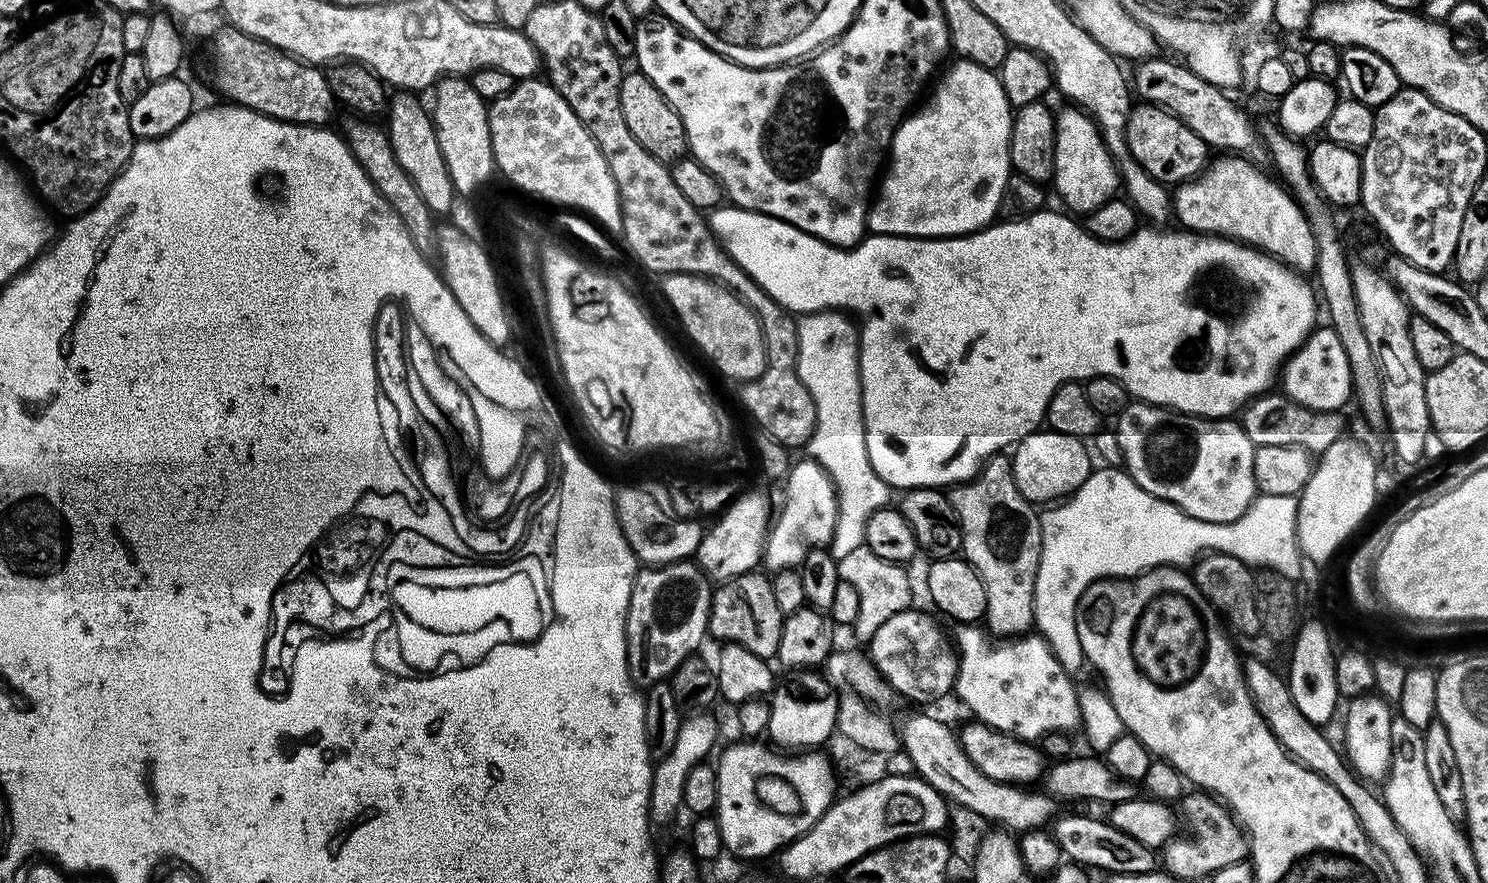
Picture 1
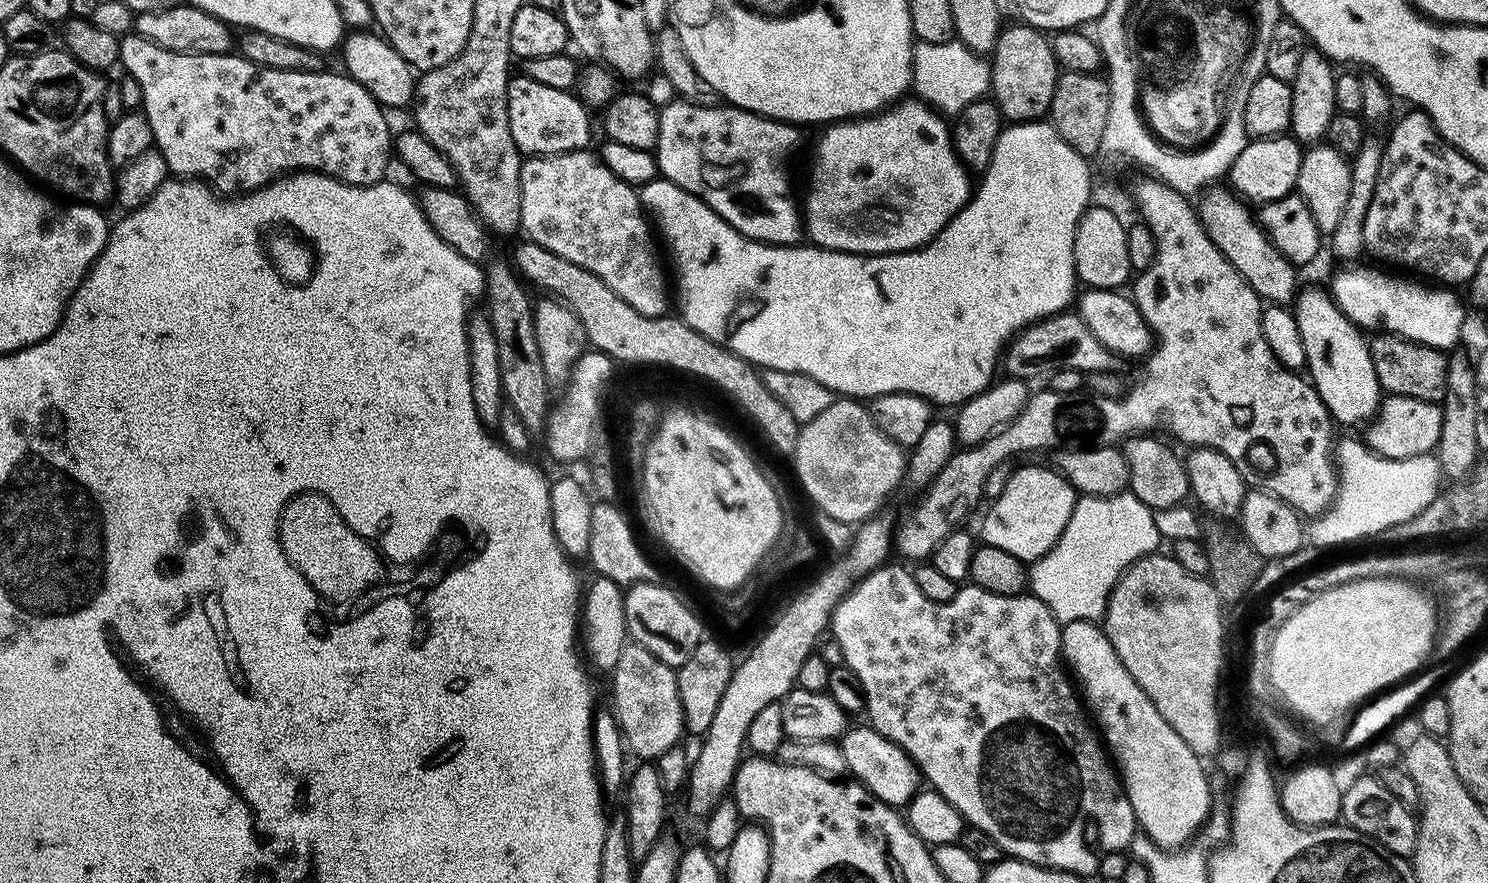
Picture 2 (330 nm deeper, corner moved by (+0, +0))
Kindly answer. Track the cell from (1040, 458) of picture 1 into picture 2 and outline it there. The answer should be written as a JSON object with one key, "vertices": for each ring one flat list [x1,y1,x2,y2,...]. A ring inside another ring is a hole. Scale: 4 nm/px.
{"vertices":[[1048,468,1015,469,1002,494,987,505,988,513,980,528,983,543,998,546,998,550,1006,550,1006,554,1025,562,1042,559,1056,545,1066,522,1070,522,1078,493,1064,475]]}

